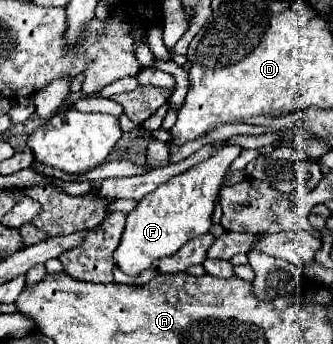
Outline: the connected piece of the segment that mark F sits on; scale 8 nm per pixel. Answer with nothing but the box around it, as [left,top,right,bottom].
[114,146,240,276]

